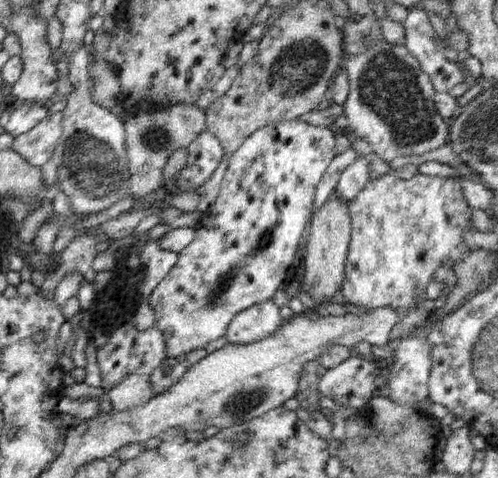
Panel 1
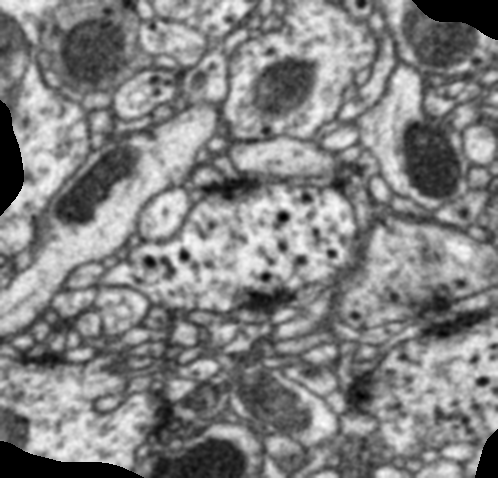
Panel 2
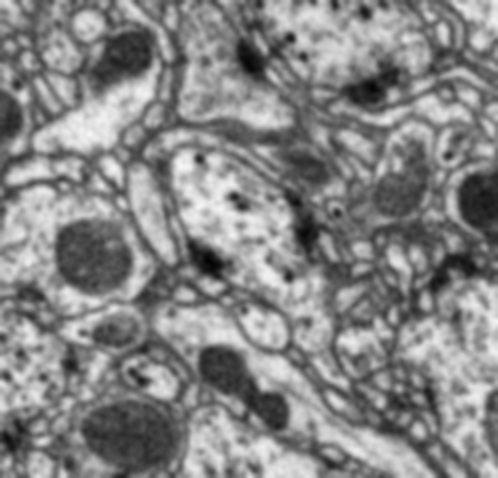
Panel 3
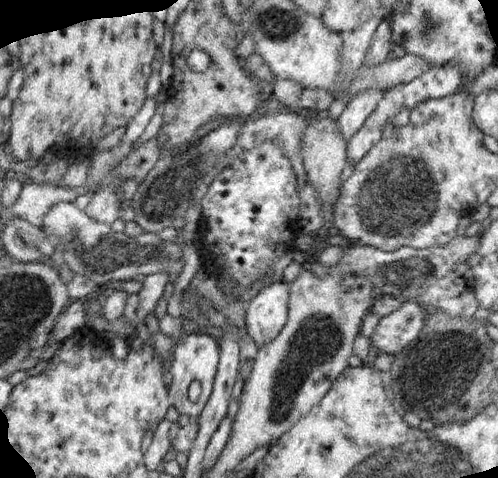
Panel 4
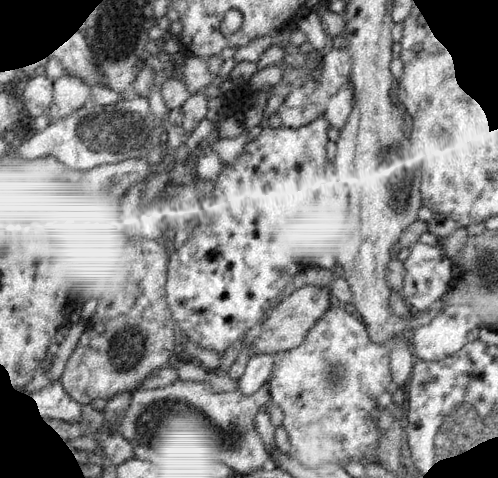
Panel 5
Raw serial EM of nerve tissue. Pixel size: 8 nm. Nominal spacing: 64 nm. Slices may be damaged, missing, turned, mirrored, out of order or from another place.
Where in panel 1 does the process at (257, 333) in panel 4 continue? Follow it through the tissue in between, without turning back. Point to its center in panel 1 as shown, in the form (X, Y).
(262, 319)

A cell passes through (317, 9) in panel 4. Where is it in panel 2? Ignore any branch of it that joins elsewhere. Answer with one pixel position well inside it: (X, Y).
(480, 145)

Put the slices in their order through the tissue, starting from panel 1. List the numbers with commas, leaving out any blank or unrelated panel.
1, 5, 2, 3, 4

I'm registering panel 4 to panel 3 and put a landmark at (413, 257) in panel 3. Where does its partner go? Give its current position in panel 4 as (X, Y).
(117, 310)

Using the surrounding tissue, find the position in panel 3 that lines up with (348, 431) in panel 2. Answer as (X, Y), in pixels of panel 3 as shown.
(411, 92)

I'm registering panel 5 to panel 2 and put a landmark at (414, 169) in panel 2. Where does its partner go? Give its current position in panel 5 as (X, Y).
(171, 411)

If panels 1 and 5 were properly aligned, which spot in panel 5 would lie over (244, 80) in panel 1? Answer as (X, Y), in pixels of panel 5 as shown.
(112, 296)

